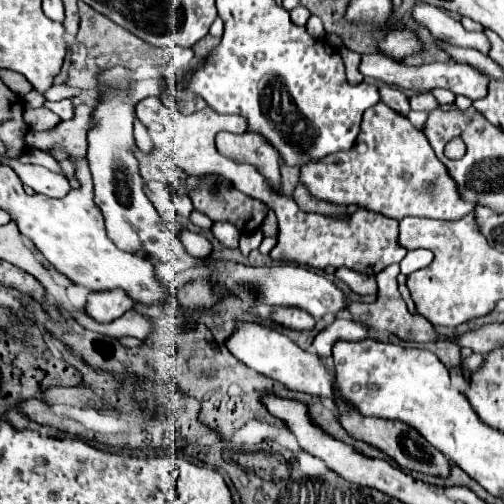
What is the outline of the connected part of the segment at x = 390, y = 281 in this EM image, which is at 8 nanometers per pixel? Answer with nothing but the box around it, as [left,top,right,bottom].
[346,265,436,343]

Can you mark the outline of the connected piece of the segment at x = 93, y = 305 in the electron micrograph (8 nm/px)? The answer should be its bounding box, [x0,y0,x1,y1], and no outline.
[84,289,134,323]

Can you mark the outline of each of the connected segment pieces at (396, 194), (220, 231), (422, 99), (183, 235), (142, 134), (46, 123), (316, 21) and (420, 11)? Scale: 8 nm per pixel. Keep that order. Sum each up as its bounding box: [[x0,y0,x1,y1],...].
[[300,103,474,221],[212,223,240,249],[410,93,438,113],[176,229,210,257],[134,123,154,153],[24,107,60,131],[306,15,326,39],[414,3,490,55]]

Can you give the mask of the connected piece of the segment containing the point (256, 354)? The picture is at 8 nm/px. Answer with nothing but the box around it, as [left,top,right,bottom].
[226,323,336,399]

